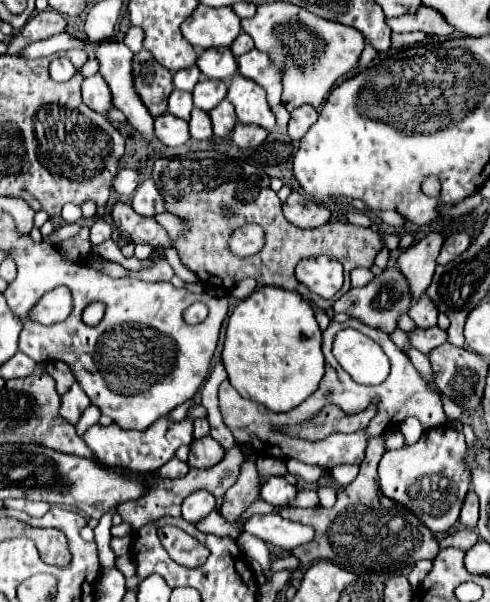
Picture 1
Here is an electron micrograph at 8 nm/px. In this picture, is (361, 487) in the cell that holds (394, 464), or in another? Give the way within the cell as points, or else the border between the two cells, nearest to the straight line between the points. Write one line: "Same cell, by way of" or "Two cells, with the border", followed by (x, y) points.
Two cells, with the border (386, 450), (378, 466), (378, 484), (382, 494), (409, 508), (409, 511), (412, 511), (434, 534)

